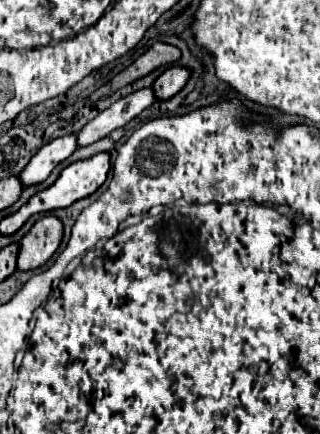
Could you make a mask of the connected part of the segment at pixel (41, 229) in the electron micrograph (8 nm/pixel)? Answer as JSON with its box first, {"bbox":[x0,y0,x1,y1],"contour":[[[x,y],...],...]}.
{"bbox":[18,216,64,270],"contour":[[[42,216],[20,240],[18,270],[34,270],[46,264],[62,242],[64,224],[56,216]]]}

